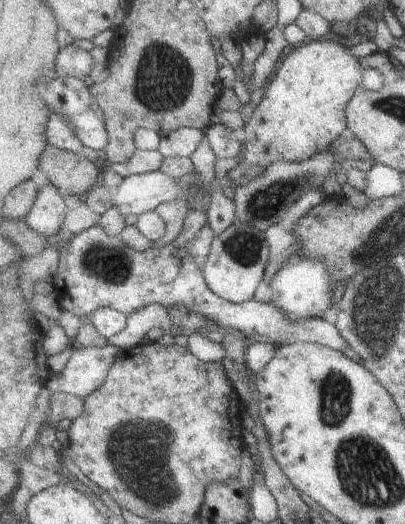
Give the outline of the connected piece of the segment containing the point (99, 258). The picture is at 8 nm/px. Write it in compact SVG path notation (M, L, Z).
M196 208L186 216L184 229L176 241L165 246L154 244L149 250L139 252L132 246L129 246L120 236L110 235L101 225L93 225L87 230L74 236L59 252L59 260L56 268L56 274L53 276L54 285L57 293L62 297L60 303L64 310L68 310L82 323L90 322L92 314L96 310L109 307L126 315L143 310L151 303L157 303L164 307L176 307L183 305L195 314L200 314L205 318L215 322L222 330L235 330L244 337L248 338L252 334L264 334L274 342L283 342L291 345L292 343L308 342L317 343L332 347L335 350L345 350L350 344L341 336L339 329L330 319L321 319L311 317L310 319L292 320L278 306L271 303L262 303L260 300L251 299L244 303L236 303L218 295L205 280L202 260L193 256L187 248L193 247L199 232L203 226L207 225L205 211Z

